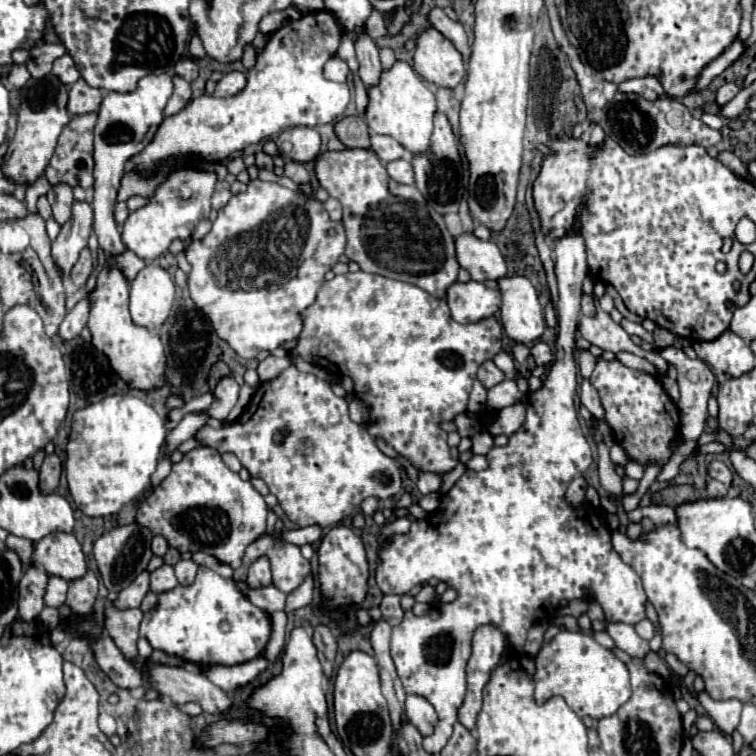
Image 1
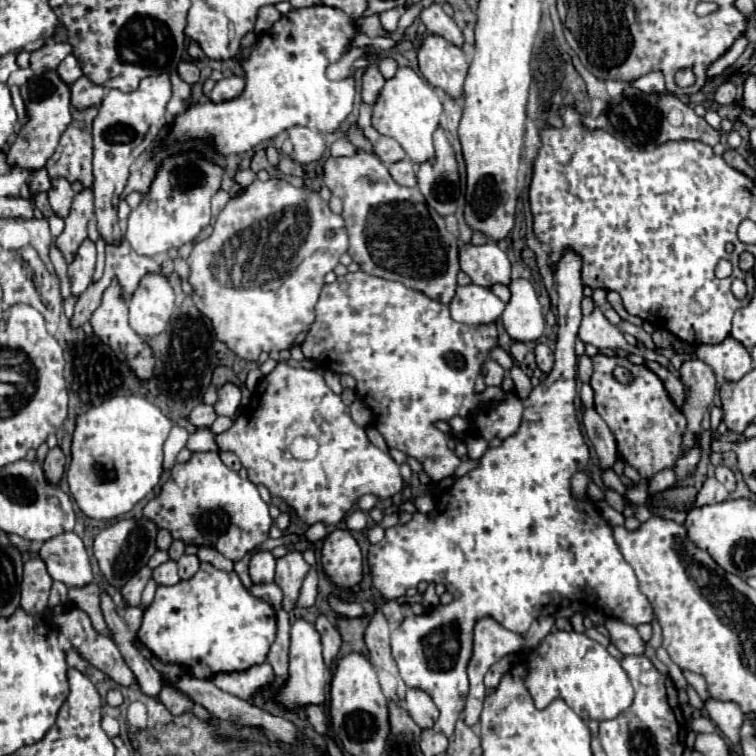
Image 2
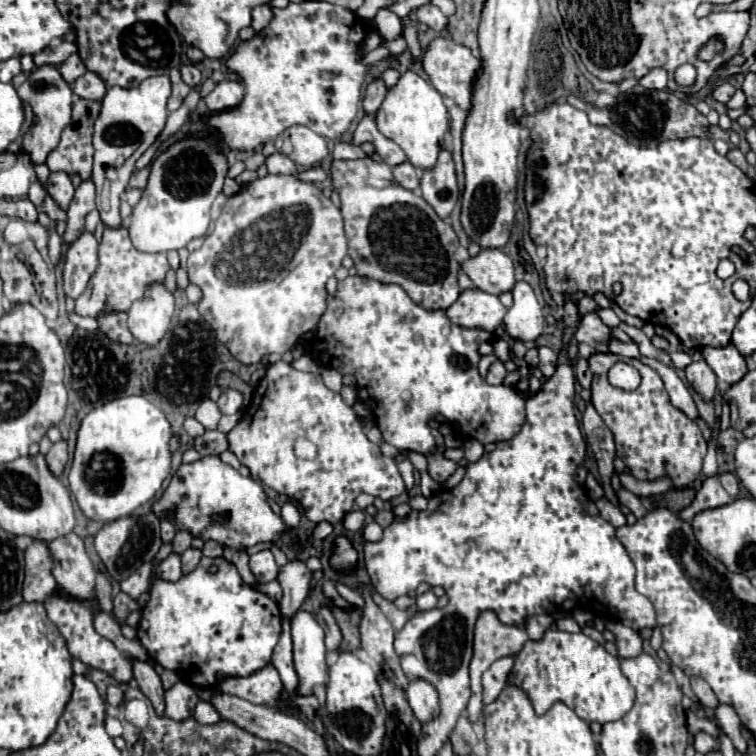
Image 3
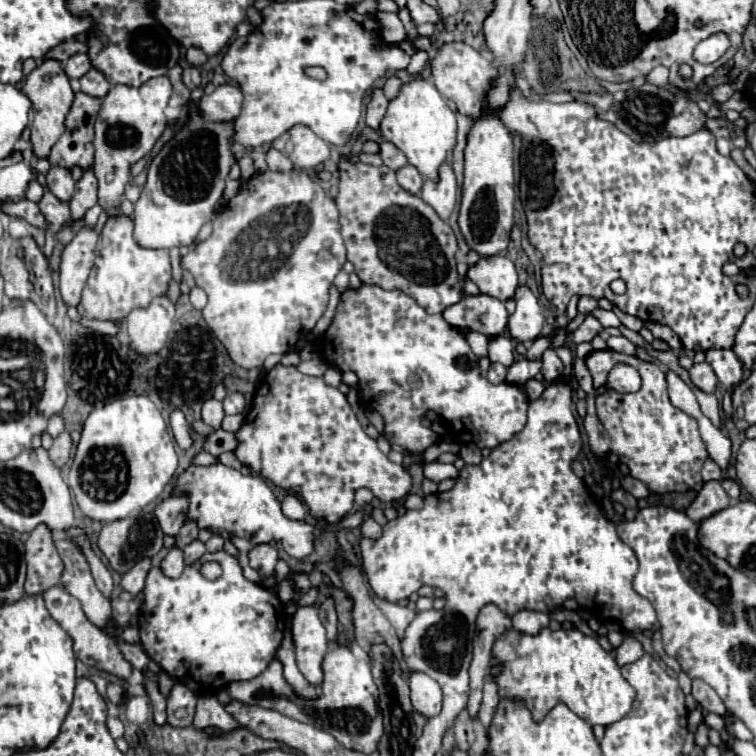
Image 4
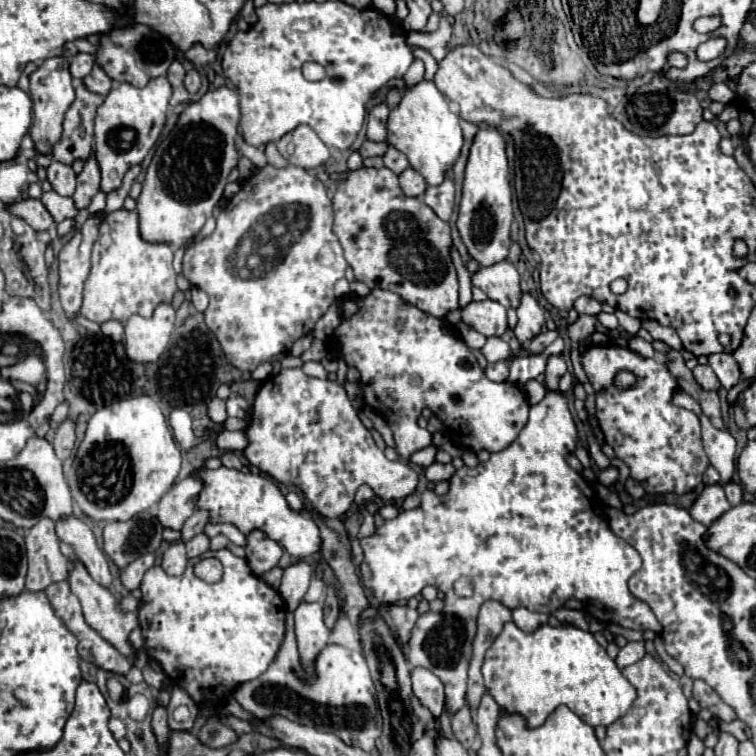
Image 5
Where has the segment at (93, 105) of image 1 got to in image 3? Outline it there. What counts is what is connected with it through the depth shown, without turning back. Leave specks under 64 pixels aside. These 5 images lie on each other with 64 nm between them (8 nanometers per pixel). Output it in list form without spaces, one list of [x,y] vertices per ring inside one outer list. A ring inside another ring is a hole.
[[[86,72],[84,76],[80,76],[80,80],[74,82],[74,94],[82,100],[100,102],[106,94],[106,86],[94,72]]]

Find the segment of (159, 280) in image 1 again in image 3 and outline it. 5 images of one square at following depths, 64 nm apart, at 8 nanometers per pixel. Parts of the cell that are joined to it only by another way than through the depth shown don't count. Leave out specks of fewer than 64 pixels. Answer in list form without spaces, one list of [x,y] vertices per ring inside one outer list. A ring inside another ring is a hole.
[[[154,282],[146,288],[146,296],[136,300],[128,310],[128,328],[142,344],[158,344],[170,328],[174,314],[174,296],[164,284]]]

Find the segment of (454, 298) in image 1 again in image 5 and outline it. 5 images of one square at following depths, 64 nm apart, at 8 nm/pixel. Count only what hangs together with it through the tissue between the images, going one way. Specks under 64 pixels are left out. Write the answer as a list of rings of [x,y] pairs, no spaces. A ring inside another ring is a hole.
[[[472,300],[468,306],[458,308],[454,314],[456,322],[464,322],[484,336],[502,336],[508,328],[506,308],[496,300]]]

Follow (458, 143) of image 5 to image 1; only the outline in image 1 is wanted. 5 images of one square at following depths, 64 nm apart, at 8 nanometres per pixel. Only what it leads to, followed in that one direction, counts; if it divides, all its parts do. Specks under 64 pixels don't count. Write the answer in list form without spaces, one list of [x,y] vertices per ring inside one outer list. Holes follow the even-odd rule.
[[[396,60],[392,68],[382,70],[380,84],[368,88],[366,124],[376,134],[386,134],[396,138],[410,152],[426,152],[432,134],[432,118],[436,114],[436,98],[428,90],[426,82],[414,68],[402,60]]]

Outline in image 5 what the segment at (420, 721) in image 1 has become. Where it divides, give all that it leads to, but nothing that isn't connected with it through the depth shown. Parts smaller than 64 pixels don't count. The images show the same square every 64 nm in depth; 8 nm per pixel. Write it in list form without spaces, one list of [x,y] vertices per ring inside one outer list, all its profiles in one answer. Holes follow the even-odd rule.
[[[426,668],[412,670],[412,692],[420,700],[424,708],[428,708],[434,718],[438,718],[444,710],[444,684],[440,678],[432,676]]]

